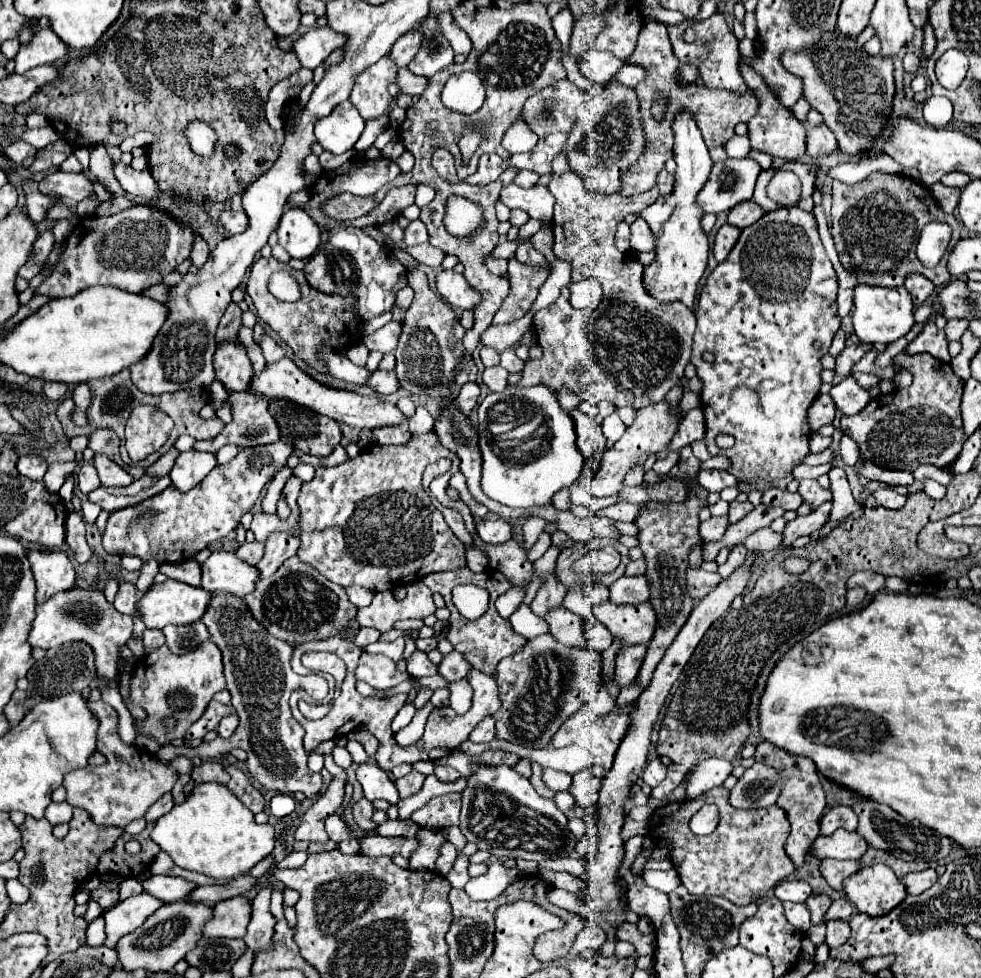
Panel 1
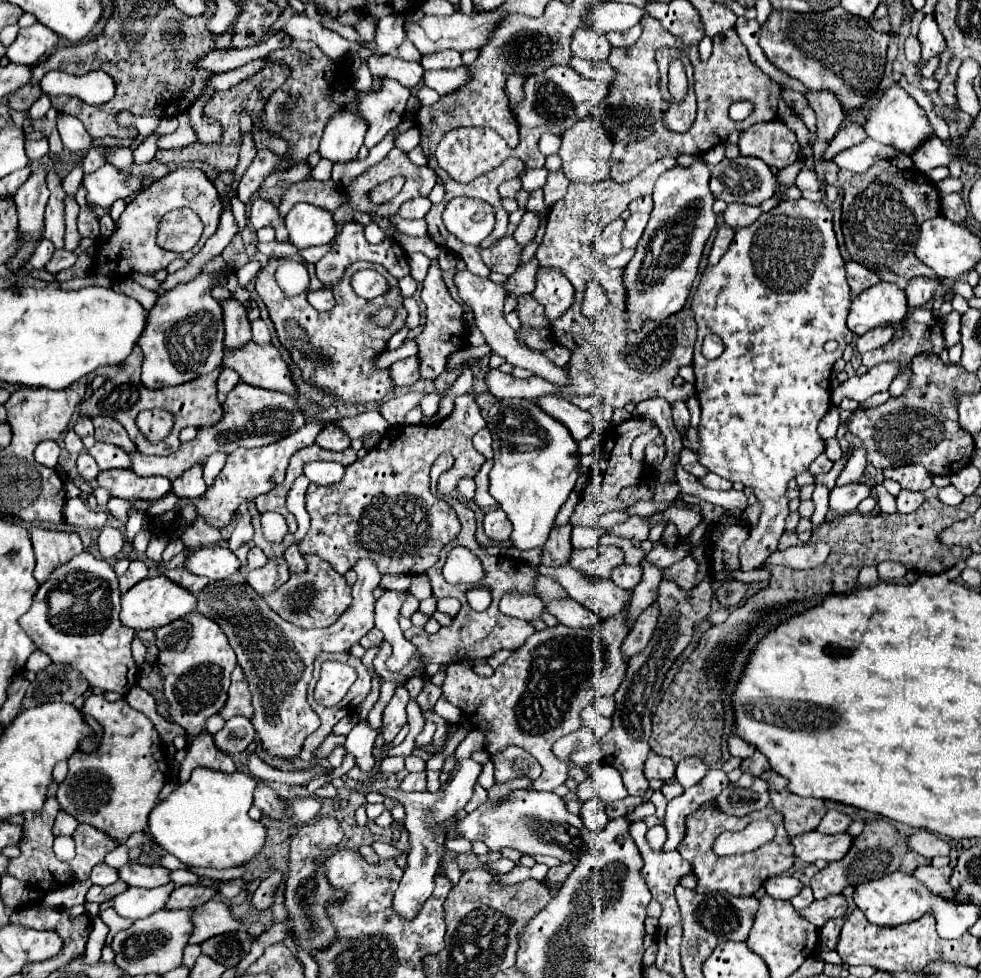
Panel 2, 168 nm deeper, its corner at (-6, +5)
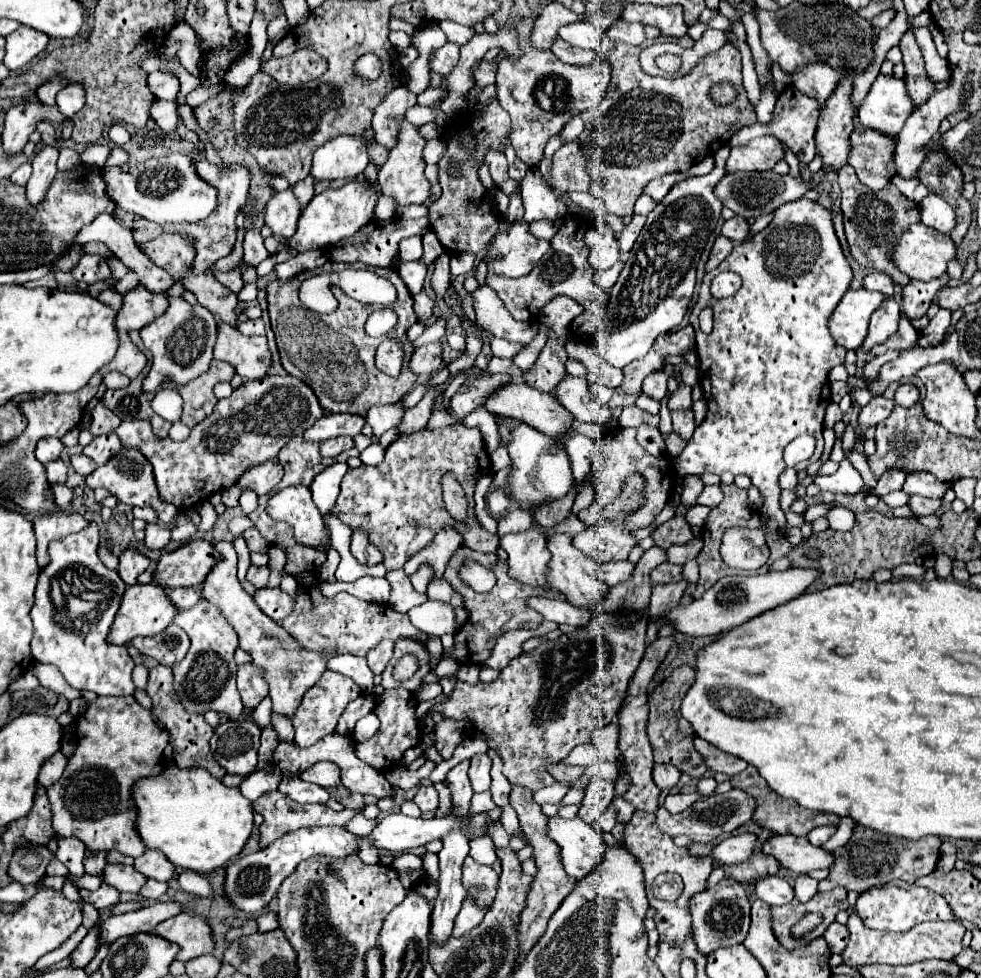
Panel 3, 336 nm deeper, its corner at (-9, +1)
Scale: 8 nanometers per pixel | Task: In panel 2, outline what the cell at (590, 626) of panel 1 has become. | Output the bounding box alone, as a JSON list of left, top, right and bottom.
[548,600,602,628]

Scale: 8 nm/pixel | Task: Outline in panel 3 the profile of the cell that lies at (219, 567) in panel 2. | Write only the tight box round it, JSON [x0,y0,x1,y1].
[153,538,217,588]

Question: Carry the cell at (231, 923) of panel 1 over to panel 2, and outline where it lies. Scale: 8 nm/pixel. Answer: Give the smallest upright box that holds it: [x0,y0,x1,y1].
[190,900,242,944]

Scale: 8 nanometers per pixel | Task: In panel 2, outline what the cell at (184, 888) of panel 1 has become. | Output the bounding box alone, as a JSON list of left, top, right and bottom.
[118,864,170,888]

